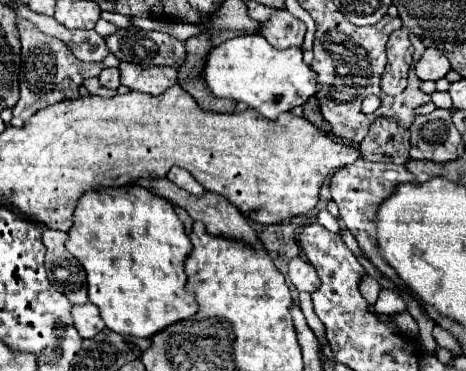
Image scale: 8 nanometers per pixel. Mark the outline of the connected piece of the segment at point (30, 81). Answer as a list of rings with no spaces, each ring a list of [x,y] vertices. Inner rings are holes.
[[[20,19],[18,23],[20,41],[22,41],[22,71],[20,71],[20,101],[12,109],[16,117],[20,117],[24,123],[38,113],[40,109],[54,105],[58,101],[76,99],[78,87],[84,79],[98,75],[104,65],[76,65],[76,59],[72,53],[66,51],[66,45],[50,35],[44,35],[36,25],[32,25],[26,19]]]

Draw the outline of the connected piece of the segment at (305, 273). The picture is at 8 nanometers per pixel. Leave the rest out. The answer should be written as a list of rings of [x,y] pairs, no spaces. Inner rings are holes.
[[[294,257],[288,263],[288,275],[290,281],[298,291],[314,293],[320,287],[320,277],[316,275],[316,269],[302,257]]]

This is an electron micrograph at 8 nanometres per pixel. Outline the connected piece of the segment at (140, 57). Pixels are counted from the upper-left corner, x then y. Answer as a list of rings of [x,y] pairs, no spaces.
[[[126,27],[106,37],[106,43],[110,53],[114,53],[120,61],[142,67],[168,65],[178,69],[178,65],[184,65],[184,41],[162,31]]]

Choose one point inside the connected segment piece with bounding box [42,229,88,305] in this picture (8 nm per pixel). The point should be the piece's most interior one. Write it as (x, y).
(65, 273)

